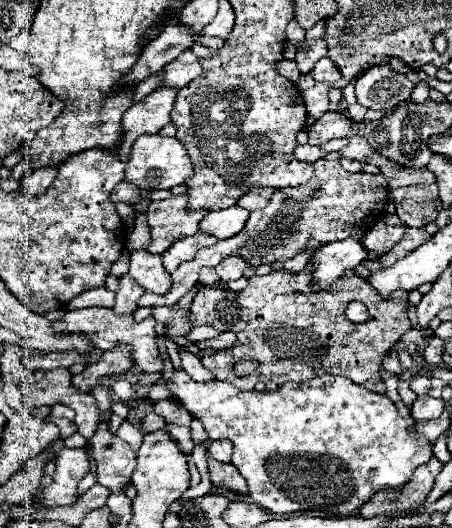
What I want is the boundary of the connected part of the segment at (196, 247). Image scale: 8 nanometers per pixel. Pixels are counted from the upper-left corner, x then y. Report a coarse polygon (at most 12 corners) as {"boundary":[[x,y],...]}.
{"boundary":[[197,232],[163,252],[163,266],[171,274],[185,260],[217,242]]}

